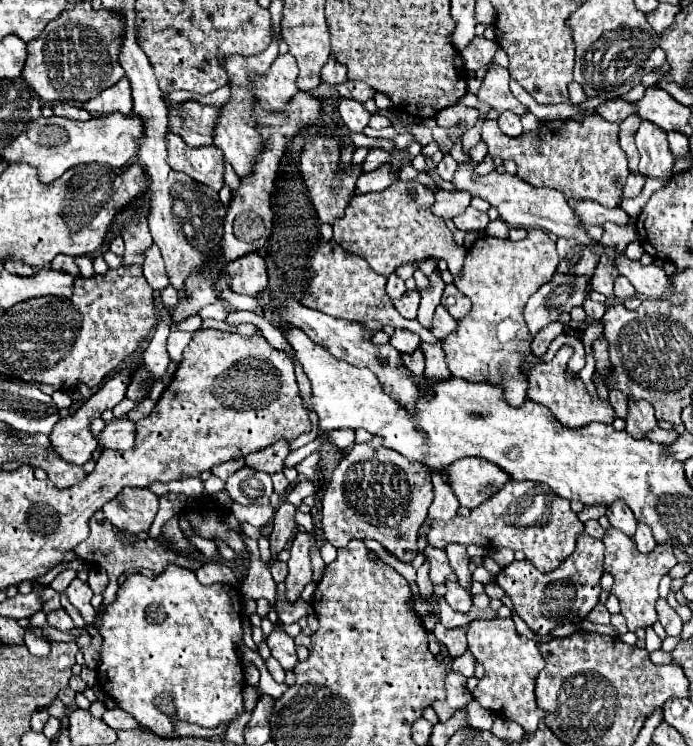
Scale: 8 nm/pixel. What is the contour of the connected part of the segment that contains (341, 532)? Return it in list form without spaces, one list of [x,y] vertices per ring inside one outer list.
[[[375,435],[371,441],[355,445],[335,467],[323,497],[323,533],[333,547],[345,547],[351,539],[377,539],[399,561],[411,563],[417,555],[417,531],[431,501],[429,467],[383,447],[383,441]]]

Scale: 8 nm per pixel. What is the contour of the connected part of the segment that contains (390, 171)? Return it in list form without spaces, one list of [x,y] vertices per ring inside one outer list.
[[[391,161],[383,163],[379,169],[371,171],[369,175],[361,175],[357,179],[357,191],[359,193],[369,193],[369,191],[383,191],[385,187],[389,187],[393,181],[397,181],[399,171],[393,169]]]

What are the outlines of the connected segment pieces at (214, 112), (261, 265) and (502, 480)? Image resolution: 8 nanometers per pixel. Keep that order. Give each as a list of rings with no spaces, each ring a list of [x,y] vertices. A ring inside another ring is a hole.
[[[185,101],[183,105],[169,107],[169,131],[185,139],[187,145],[213,145],[213,129],[219,121],[221,107],[207,107],[197,101]],[[185,113],[185,121],[181,115]]]
[[[249,253],[231,261],[225,269],[231,275],[231,289],[243,295],[261,295],[269,285],[265,259],[257,253]]]
[[[461,459],[447,467],[455,497],[463,507],[475,509],[507,483],[507,473],[485,459]]]

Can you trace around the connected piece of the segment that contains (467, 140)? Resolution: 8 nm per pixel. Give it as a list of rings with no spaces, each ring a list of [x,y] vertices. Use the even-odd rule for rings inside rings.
[[[481,117],[481,119],[477,121],[477,125],[463,135],[463,149],[465,149],[465,155],[467,155],[467,157],[469,157],[469,151],[481,141],[481,123],[483,123],[483,119],[485,119],[485,117]]]

